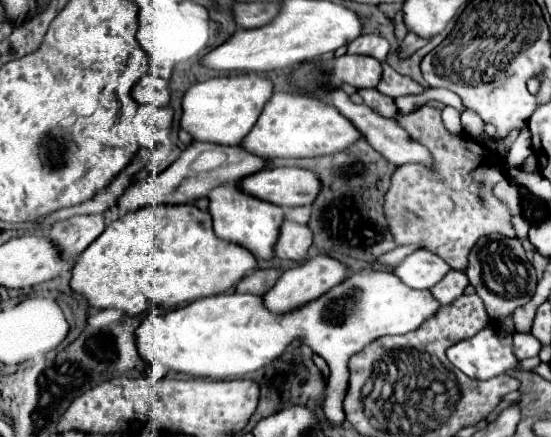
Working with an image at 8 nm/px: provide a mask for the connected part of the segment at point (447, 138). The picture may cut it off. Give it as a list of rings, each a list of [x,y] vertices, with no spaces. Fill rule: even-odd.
[[[428,105],[410,115],[400,115],[396,121],[410,137],[414,137],[414,141],[420,141],[430,149],[436,169],[428,171],[422,165],[402,165],[392,175],[384,211],[390,231],[400,245],[416,243],[422,249],[430,249],[440,255],[452,269],[464,271],[468,253],[480,237],[488,237],[492,233],[514,237],[508,209],[492,195],[492,185],[506,177],[500,173],[498,165],[488,161],[484,145],[466,139],[466,135],[448,133],[442,125],[440,109]],[[480,195],[484,195],[484,201]]]

